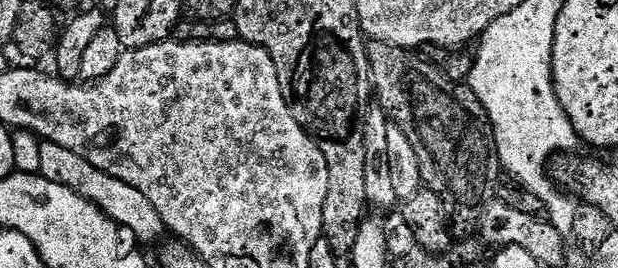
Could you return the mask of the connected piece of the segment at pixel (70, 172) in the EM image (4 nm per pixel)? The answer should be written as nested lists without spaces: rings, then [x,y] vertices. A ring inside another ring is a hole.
[[[43,142],[41,164],[43,167],[40,174],[43,179],[63,183],[65,187],[72,188],[78,195],[83,195],[90,202],[97,204],[115,223],[121,225],[127,232],[130,230],[140,242],[157,244],[163,238],[164,224],[160,213],[154,208],[152,201],[148,201],[148,197],[140,193],[140,189],[128,185],[123,179],[117,179],[96,169],[82,155],[72,153],[72,149],[64,149],[64,145]]]

